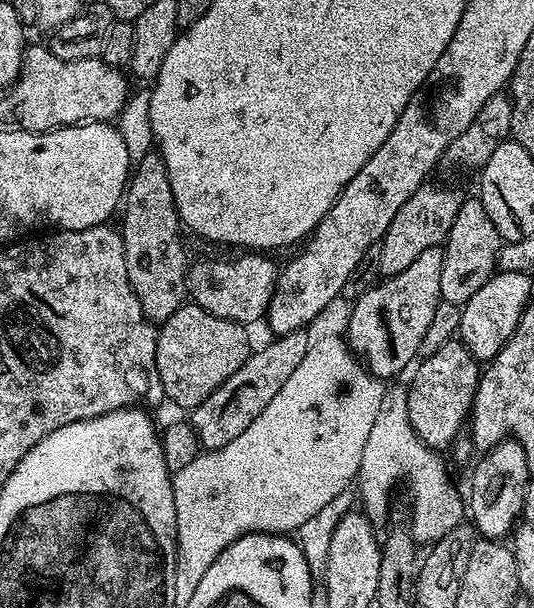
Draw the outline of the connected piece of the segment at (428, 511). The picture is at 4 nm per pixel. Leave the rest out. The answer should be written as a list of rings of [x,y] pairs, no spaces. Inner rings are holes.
[[[390,385],[383,396],[383,401],[379,404],[378,415],[375,416],[374,427],[367,436],[366,447],[363,448],[360,468],[357,473],[355,483],[356,490],[359,490],[359,498],[363,507],[366,518],[374,524],[380,524],[385,518],[388,519],[391,505],[391,488],[399,480],[408,480],[411,484],[411,496],[413,498],[413,514],[411,510],[411,529],[413,537],[418,543],[432,544],[441,539],[447,532],[453,530],[462,523],[462,516],[465,516],[465,502],[453,486],[444,462],[441,460],[442,455],[418,440],[417,433],[411,428],[410,417],[407,415],[407,396],[408,389],[402,386]]]

